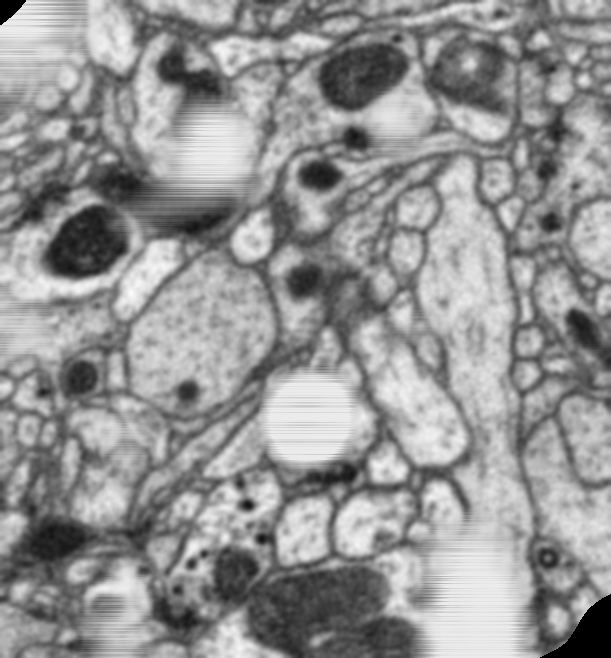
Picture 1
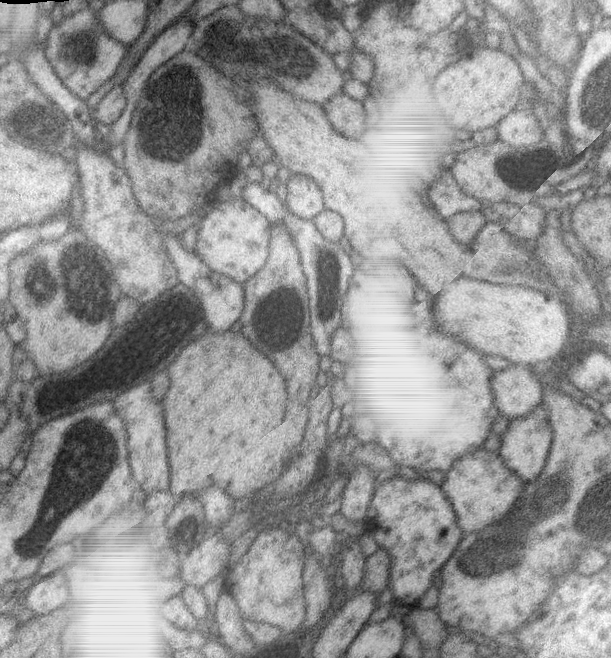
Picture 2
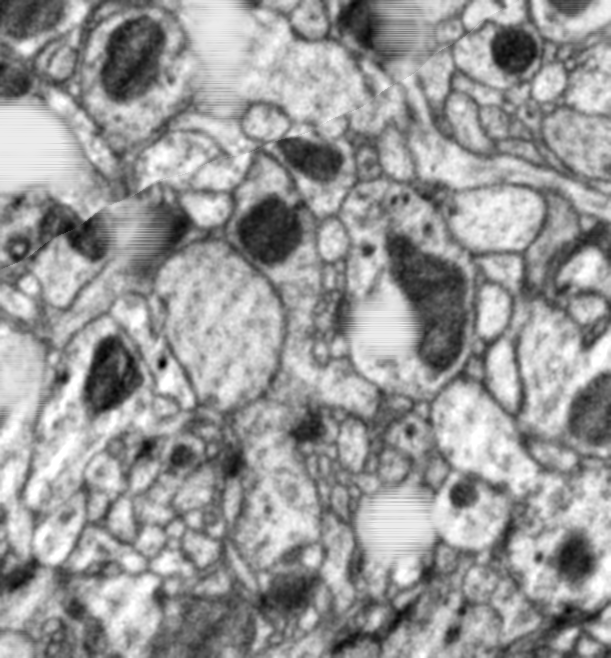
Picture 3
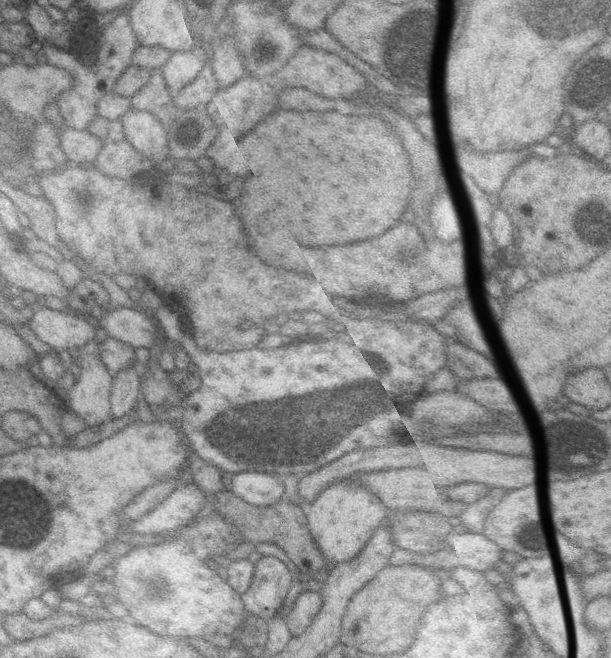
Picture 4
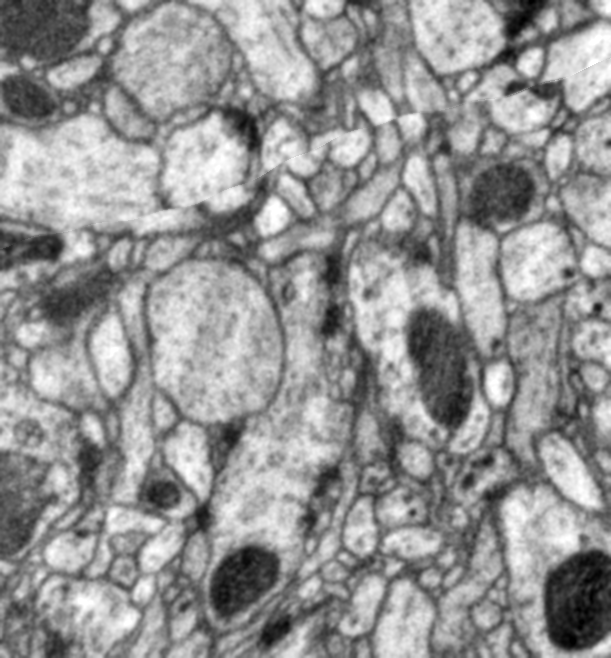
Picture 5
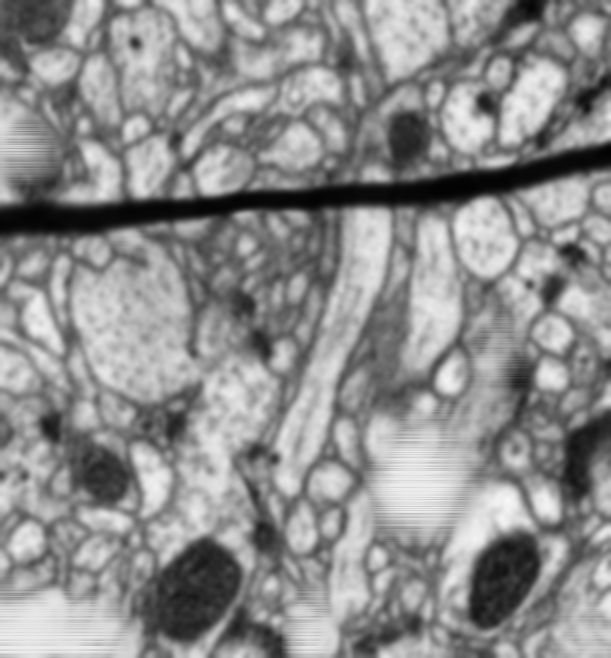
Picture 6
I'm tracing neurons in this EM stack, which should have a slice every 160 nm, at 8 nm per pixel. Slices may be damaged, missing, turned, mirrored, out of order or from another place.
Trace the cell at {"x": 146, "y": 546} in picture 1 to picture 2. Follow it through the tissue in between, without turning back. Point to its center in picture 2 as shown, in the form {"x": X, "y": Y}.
{"x": 376, "y": 572}

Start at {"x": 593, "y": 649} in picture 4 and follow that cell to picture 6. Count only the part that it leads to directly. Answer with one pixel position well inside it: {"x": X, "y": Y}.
{"x": 541, "y": 80}

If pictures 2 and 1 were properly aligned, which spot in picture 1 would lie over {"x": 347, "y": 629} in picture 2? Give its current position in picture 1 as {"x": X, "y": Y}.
{"x": 120, "y": 568}

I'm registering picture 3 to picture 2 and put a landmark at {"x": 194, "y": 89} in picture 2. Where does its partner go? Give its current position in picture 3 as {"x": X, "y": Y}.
{"x": 149, "y": 44}

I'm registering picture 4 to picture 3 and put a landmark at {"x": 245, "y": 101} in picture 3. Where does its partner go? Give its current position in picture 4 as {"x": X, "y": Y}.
{"x": 507, "y": 303}

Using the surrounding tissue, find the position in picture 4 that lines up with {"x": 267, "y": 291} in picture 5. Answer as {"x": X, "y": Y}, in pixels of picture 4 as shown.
{"x": 385, "y": 230}

